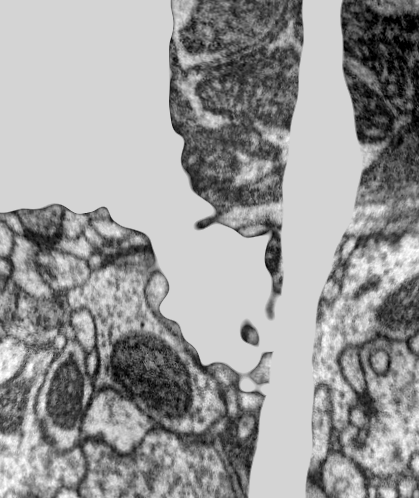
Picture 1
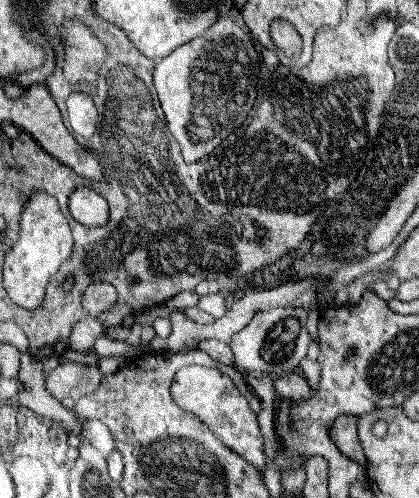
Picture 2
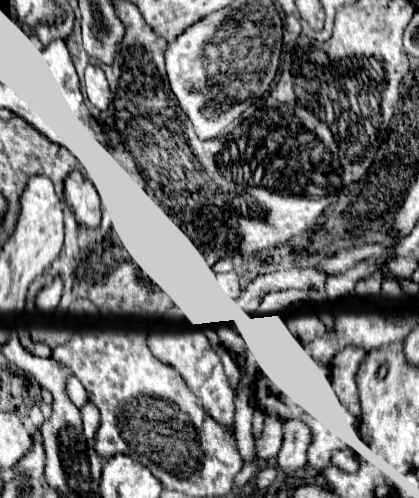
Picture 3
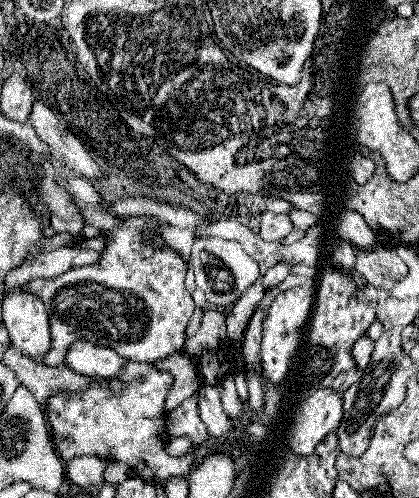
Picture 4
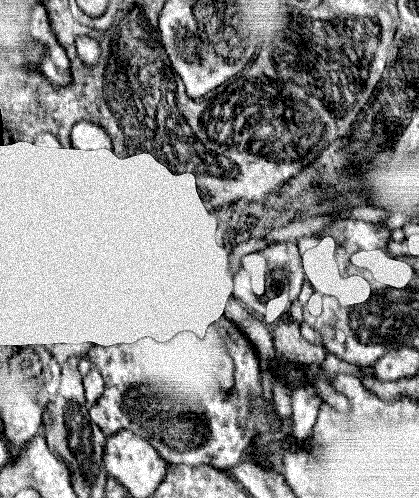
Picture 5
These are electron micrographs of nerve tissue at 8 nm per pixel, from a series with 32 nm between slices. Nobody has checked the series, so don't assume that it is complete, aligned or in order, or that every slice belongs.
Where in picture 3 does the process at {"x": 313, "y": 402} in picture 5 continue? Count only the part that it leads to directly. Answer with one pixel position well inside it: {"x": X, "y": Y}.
{"x": 293, "y": 458}

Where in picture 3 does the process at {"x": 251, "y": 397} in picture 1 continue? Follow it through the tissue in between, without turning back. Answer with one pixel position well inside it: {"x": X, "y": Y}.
{"x": 268, "y": 445}

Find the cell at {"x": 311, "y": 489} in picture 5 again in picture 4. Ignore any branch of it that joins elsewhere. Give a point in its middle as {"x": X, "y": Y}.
{"x": 208, "y": 487}

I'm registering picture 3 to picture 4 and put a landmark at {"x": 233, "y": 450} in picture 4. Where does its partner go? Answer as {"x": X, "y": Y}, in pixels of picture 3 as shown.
{"x": 282, "y": 482}

